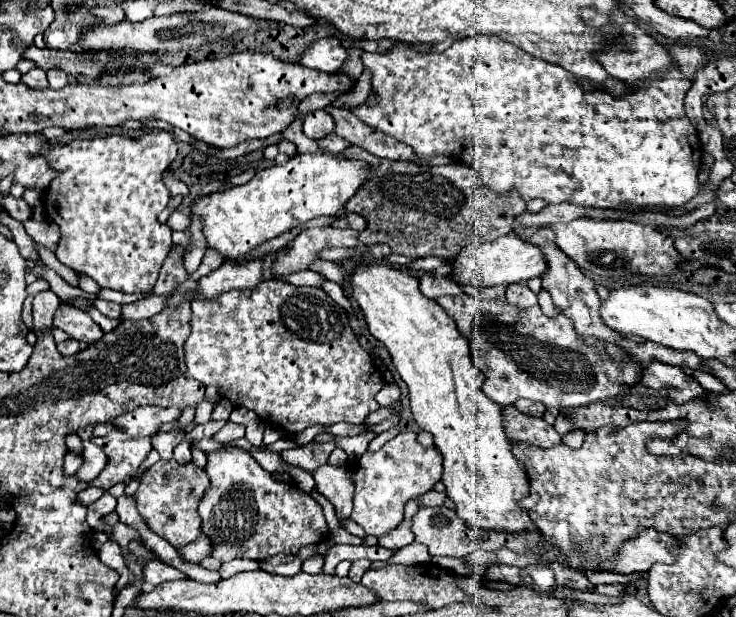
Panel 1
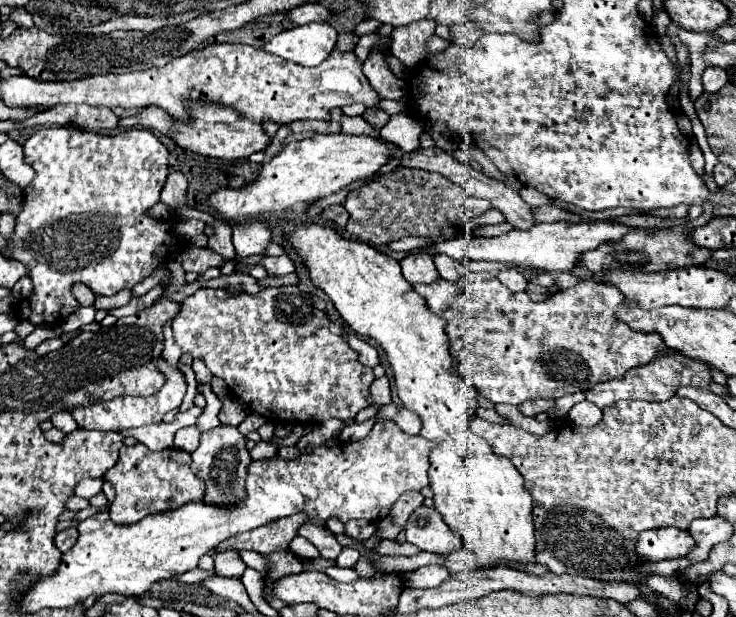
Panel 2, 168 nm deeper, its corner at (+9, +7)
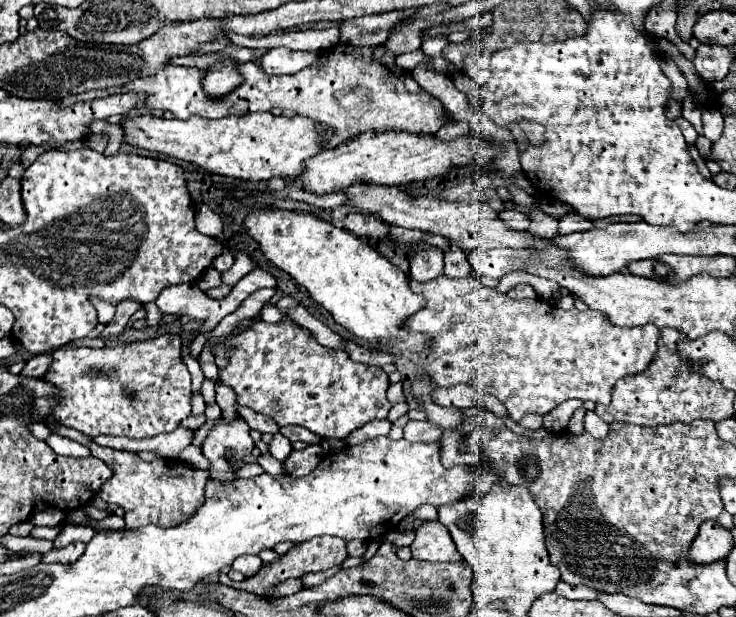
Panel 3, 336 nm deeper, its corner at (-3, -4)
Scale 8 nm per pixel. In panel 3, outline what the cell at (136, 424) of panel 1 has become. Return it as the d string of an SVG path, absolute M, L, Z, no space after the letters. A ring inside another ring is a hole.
M164 333L156 339L122 343L116 347L74 347L74 349L56 349L52 351L52 363L44 373L44 381L58 389L58 403L52 407L50 417L72 427L88 437L96 435L122 435L130 439L144 439L160 433L174 431L190 415L190 373L180 359L182 337L180 333Z

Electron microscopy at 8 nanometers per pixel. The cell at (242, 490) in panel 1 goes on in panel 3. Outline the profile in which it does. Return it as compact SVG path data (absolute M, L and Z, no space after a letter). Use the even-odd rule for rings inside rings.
M240 417L232 423L224 423L222 419L214 421L214 427L202 443L202 453L210 459L210 475L222 483L234 481L232 467L242 467L242 457L250 455L252 449L254 441L250 437L250 427Z

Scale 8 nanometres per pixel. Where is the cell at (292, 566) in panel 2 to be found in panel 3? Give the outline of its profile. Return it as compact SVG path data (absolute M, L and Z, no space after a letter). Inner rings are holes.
M335 566L330 569L326 569L326 571L320 571L320 573L308 573L308 575L304 575L304 577L302 577L302 581L304 581L304 585L306 585L306 587L314 587L314 585L320 585L322 581L330 579L330 577L339 570L340 566Z

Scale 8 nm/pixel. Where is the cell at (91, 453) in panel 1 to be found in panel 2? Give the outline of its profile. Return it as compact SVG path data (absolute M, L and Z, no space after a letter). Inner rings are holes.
M62 412L62 414L54 414L52 418L52 424L56 426L56 428L60 428L62 432L74 432L78 426L76 426L76 422L72 420L72 416L68 416L68 412Z

